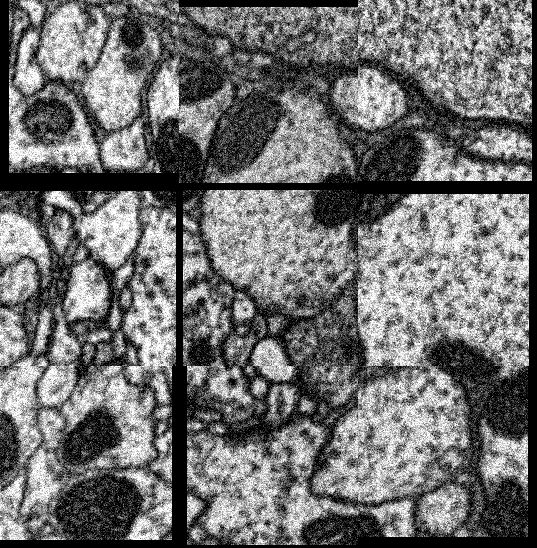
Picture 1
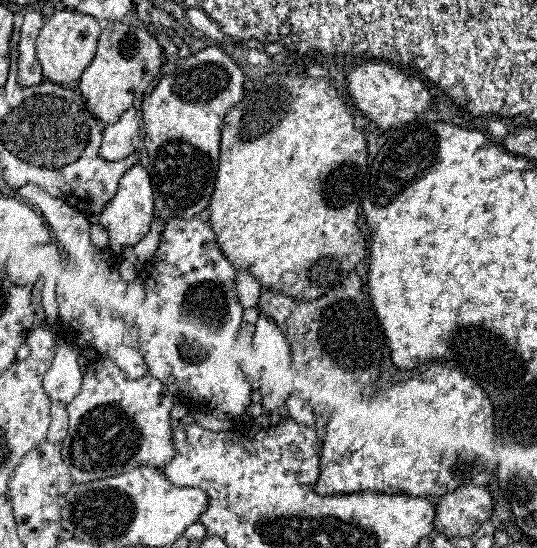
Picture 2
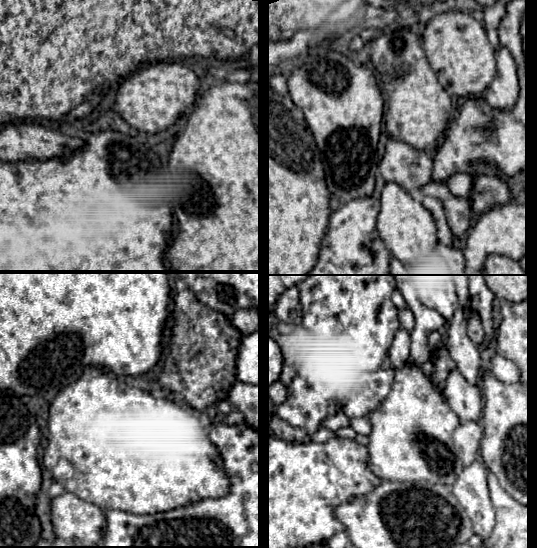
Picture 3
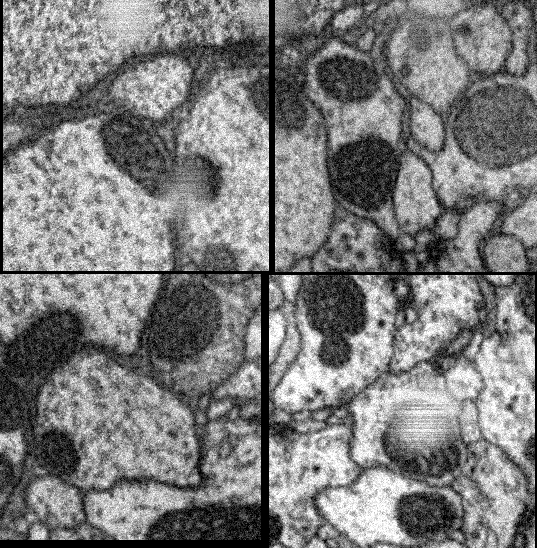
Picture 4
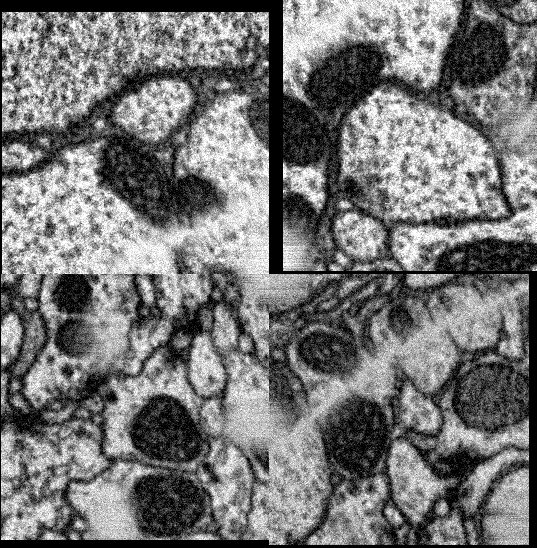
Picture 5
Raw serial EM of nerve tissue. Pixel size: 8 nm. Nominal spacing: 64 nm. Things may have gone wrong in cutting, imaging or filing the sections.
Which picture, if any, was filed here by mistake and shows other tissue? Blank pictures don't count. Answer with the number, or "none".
none

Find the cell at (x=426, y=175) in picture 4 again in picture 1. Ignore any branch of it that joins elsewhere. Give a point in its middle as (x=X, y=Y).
(x=110, y=234)

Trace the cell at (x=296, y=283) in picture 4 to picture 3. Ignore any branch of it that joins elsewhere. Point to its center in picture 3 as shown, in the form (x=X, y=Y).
(x=287, y=304)

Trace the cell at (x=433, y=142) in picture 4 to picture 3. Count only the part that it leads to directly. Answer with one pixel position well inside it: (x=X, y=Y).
(x=411, y=167)

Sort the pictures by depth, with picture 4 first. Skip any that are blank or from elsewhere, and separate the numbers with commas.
4, 2, 5, 1, 3

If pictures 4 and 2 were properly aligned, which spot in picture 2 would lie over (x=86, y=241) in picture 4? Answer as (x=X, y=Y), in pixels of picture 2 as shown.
(x=457, y=246)

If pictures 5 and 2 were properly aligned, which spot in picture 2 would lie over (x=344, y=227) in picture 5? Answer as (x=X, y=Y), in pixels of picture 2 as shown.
(x=474, y=505)

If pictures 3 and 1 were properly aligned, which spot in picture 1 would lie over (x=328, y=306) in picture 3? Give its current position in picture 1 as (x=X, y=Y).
(x=201, y=312)

